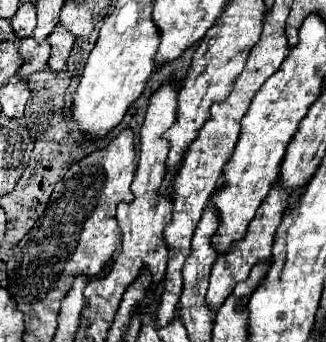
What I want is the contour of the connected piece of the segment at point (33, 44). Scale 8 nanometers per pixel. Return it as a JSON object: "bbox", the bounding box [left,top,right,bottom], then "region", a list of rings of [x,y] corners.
{"bbox":[17,37,49,79],"region":[[[27,37],[21,41],[19,45],[19,53],[23,57],[23,65],[17,71],[17,75],[21,79],[27,79],[31,73],[41,71],[47,67],[47,59],[49,59],[49,41],[37,43],[33,37]]]}

